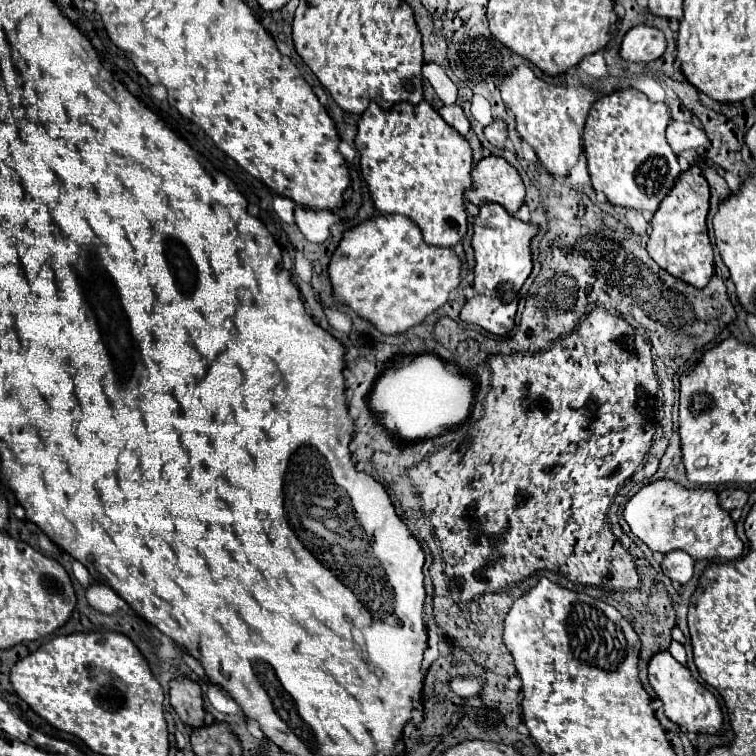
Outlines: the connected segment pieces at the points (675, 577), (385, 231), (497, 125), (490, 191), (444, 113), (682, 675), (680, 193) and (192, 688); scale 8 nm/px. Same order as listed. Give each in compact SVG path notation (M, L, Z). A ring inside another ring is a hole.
M674 550L674 552L668 552L662 560L662 572L672 580L672 582L678 582L678 584L686 584L692 574L694 574L694 560L682 552L682 550Z
M382 214L344 232L330 260L328 272L336 300L348 304L358 316L370 320L384 334L400 334L420 324L428 314L432 314L436 308L446 304L450 292L456 290L462 280L460 268L462 264L456 252L452 248L428 246L422 240L422 232L416 228L416 224L410 218L402 214Z
M496 118L492 124L488 124L484 128L486 138L490 140L490 144L494 144L496 148L504 148L504 140L506 140L506 122Z
M486 156L474 166L474 182L478 188L466 192L466 200L480 206L484 202L498 202L510 214L516 214L524 204L524 182L518 170L500 156Z
M458 104L442 106L438 112L440 112L440 116L442 116L452 128L456 128L460 134L466 134L466 132L470 130L470 122L468 122L464 110L462 110Z
M658 652L648 666L648 680L658 694L658 698L664 702L664 714L668 720L684 728L686 732L694 734L720 734L722 732L722 710L718 706L718 700L714 694L704 688L700 682L696 682L690 674L690 670L682 664L678 664L670 652Z
M690 166L678 176L674 188L668 192L650 220L652 234L648 240L648 254L656 260L658 266L662 266L662 270L692 284L694 288L704 288L714 274L712 244L706 230L708 198L708 182L702 176L702 170L698 166Z
M184 676L170 682L170 704L184 724L198 728L204 724L204 702L200 686Z

